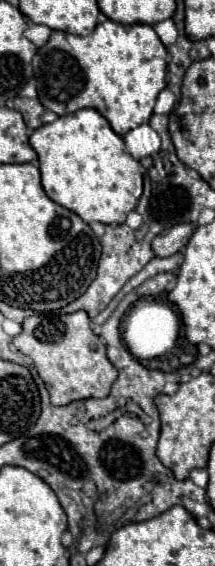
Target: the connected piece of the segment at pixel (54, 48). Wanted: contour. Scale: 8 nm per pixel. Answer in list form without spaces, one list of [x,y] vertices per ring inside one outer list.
[[[108,19],[104,23],[98,23],[96,29],[86,37],[54,31],[48,43],[38,49],[34,59],[38,75],[38,99],[56,115],[70,115],[78,109],[92,107],[108,119],[110,127],[118,135],[124,135],[130,129],[148,123],[148,119],[152,117],[156,97],[166,87],[166,55],[168,51],[160,43],[152,25],[122,25]]]

